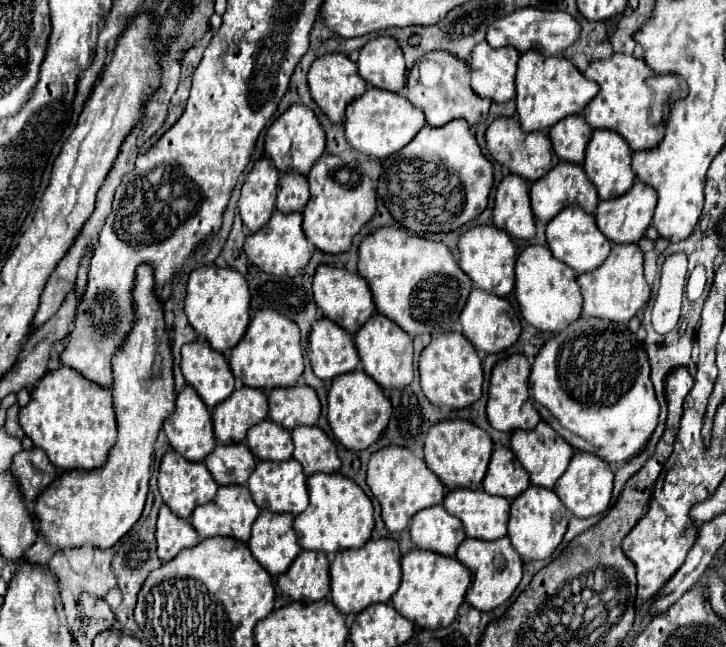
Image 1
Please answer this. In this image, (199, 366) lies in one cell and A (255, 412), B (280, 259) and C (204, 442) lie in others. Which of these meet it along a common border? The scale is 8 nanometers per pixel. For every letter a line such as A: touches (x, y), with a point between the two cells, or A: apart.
A: touches (225, 398)
B: apart
C: touches (198, 396)

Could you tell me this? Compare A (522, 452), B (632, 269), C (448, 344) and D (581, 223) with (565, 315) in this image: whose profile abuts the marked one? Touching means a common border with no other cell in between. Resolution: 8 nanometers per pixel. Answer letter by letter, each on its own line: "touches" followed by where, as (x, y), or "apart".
A: apart
B: touches (580, 292)
C: apart
D: touches (561, 260)

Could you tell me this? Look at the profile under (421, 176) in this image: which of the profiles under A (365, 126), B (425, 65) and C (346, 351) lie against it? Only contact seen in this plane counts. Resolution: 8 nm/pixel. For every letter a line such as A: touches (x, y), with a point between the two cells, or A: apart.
A: touches (405, 144)
B: touches (451, 120)
C: apart

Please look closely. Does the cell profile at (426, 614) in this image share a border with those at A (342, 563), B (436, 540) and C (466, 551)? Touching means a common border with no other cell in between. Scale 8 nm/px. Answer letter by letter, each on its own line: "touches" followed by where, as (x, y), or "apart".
A: touches (401, 577)
B: touches (434, 552)
C: touches (470, 574)

